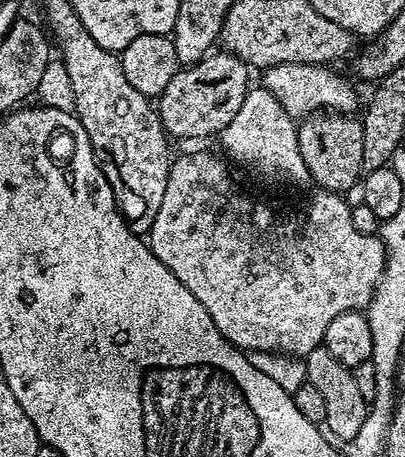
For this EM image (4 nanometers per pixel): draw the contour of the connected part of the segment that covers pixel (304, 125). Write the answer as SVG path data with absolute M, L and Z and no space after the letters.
M321 111L306 116L297 126L299 149L307 163L310 176L322 189L330 193L348 194L348 189L358 188L366 172L363 163L363 127L356 116L344 112Z

